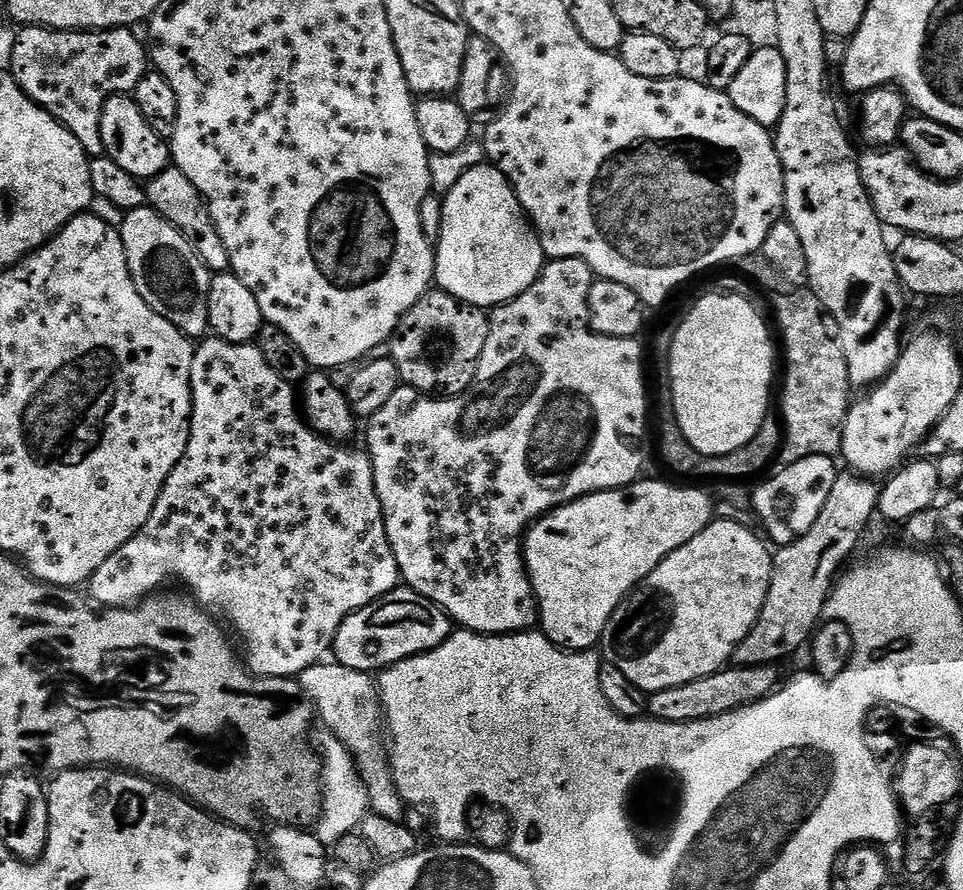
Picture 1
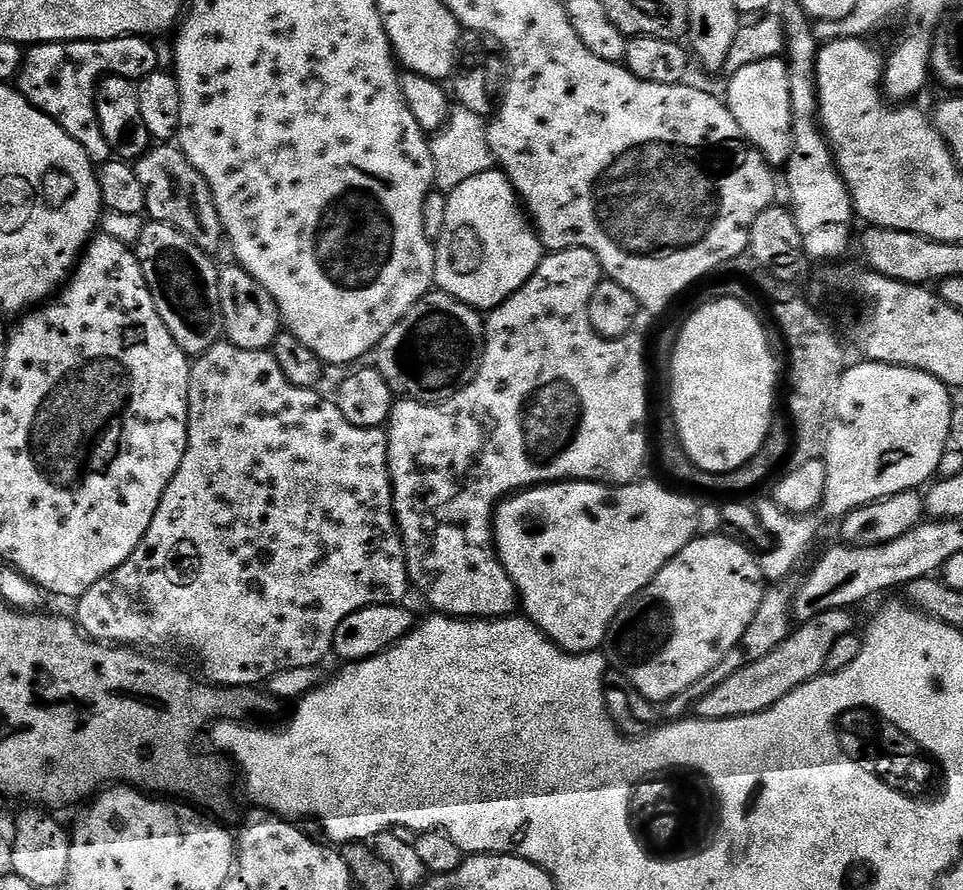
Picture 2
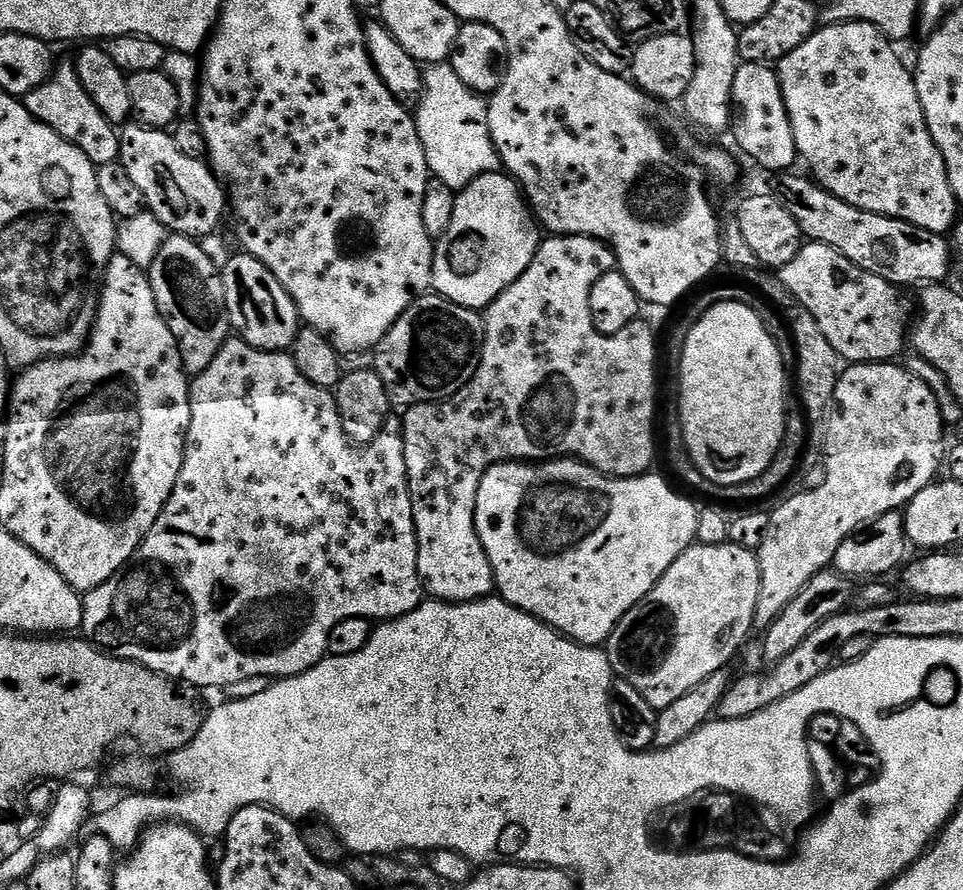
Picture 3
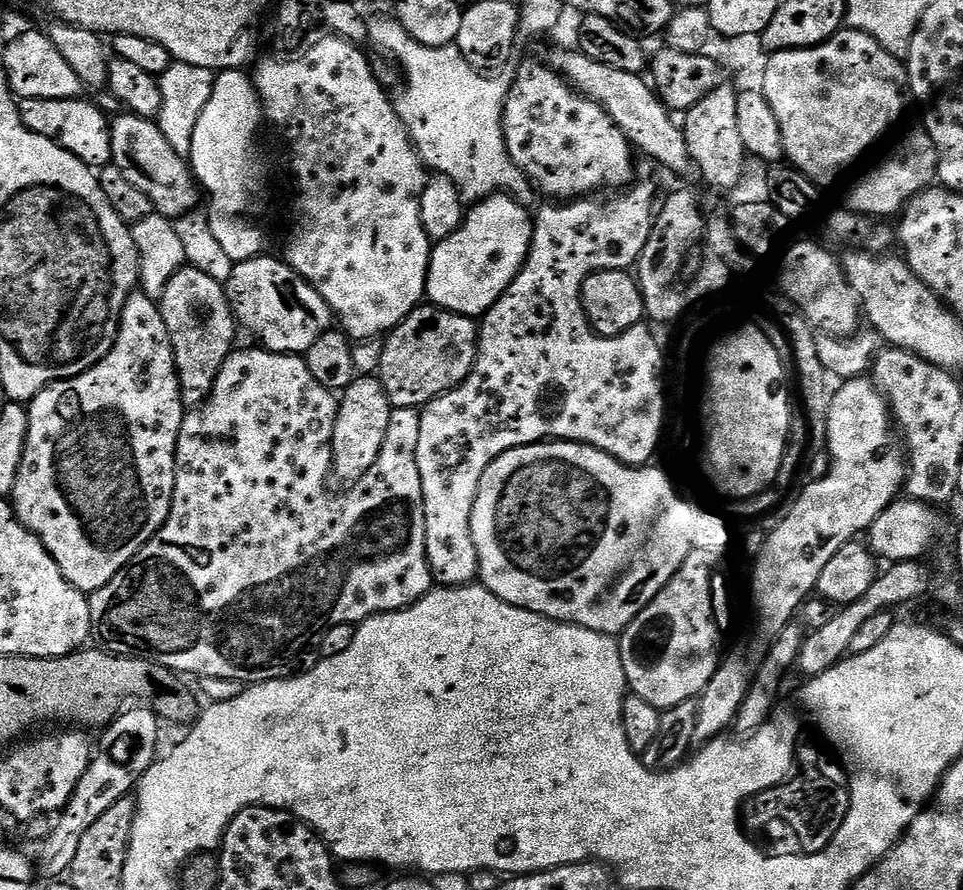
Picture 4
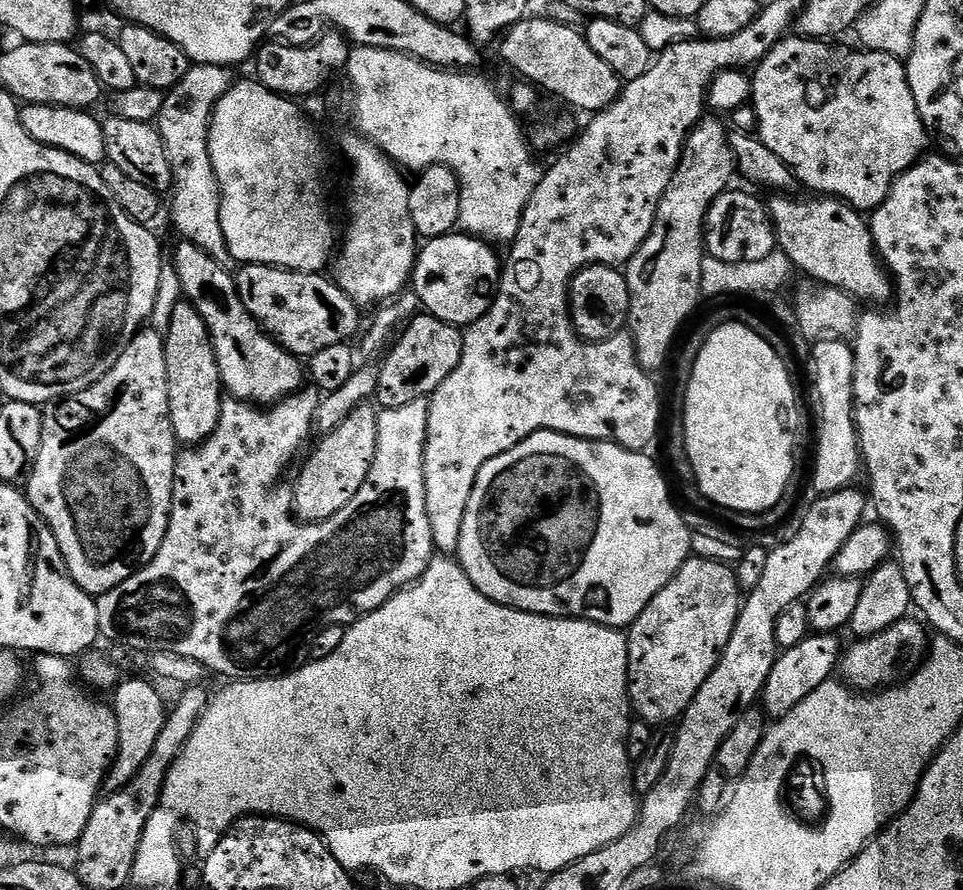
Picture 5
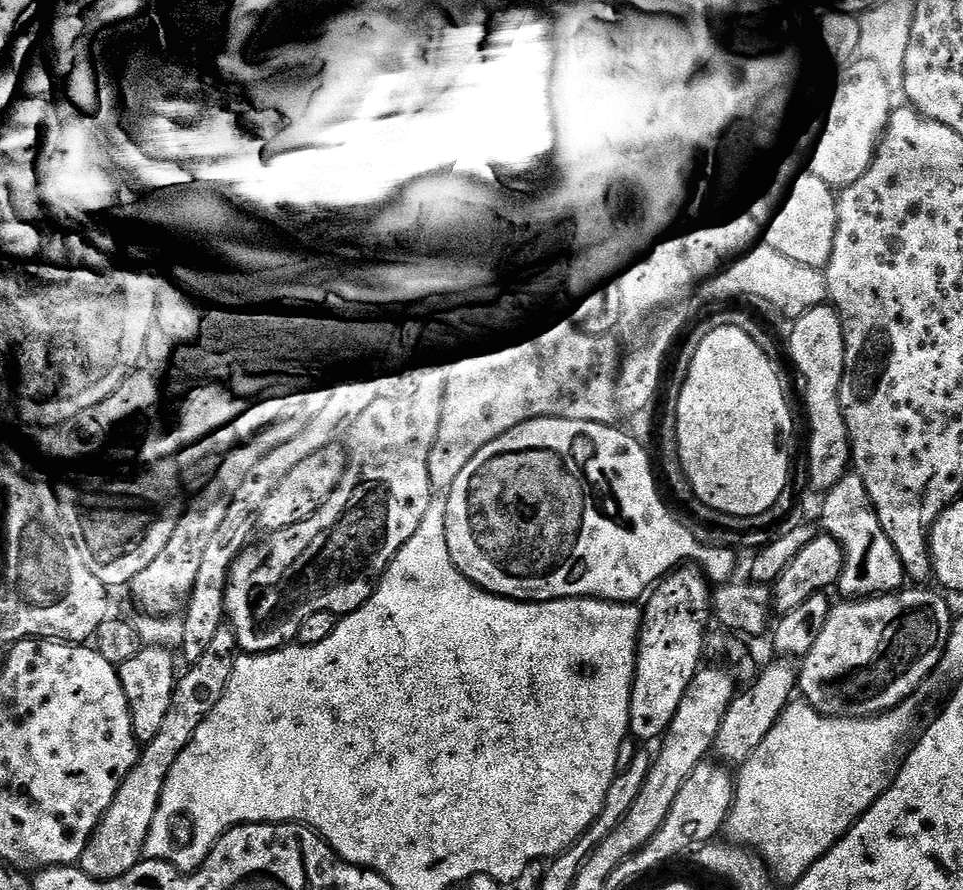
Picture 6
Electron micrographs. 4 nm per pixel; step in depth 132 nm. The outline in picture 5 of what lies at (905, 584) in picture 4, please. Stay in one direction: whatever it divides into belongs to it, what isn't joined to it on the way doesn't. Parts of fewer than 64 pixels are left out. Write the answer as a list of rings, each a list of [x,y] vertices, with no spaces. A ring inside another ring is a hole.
[[[809,634],[793,648],[785,648],[777,655],[762,693],[762,708],[769,717],[779,718],[790,714],[790,710],[794,710],[806,694],[814,694],[818,686],[833,679],[842,659],[842,644],[840,648],[838,637],[836,634]]]

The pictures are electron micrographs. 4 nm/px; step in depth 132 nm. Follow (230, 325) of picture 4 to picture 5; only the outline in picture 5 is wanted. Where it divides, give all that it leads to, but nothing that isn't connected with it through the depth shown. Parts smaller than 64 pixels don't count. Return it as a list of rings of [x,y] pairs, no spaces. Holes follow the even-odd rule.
[[[187,302],[174,306],[170,330],[163,333],[163,338],[172,429],[181,445],[195,446],[214,434],[225,402],[212,339],[206,322],[202,322],[202,314]]]

